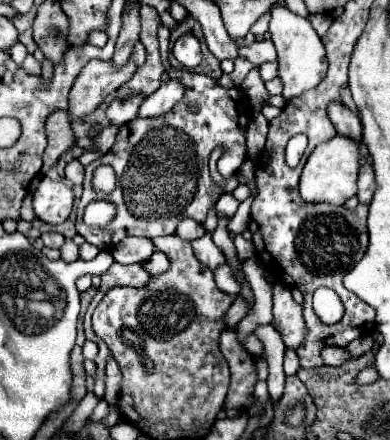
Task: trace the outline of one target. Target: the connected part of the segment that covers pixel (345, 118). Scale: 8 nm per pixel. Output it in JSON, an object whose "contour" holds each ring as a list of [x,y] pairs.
{"contour":[[[332,103],[328,107],[328,111],[330,111],[328,117],[332,119],[338,135],[348,137],[352,141],[360,141],[360,137],[362,137],[362,123],[360,123],[360,119],[346,105]]]}

